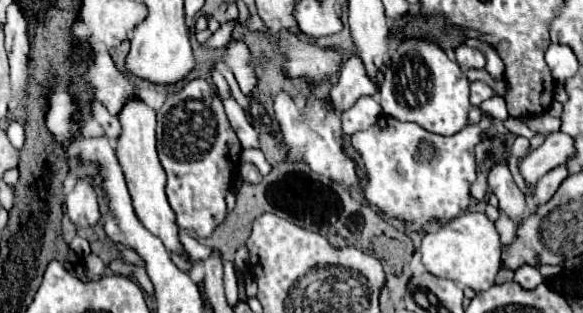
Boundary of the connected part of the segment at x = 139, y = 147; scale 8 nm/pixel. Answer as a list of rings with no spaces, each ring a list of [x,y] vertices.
[[[130,99],[124,105],[124,109],[120,111],[118,119],[122,125],[122,135],[118,137],[118,161],[120,161],[122,173],[126,177],[126,185],[128,185],[130,197],[132,197],[134,211],[136,211],[138,219],[142,221],[142,225],[150,233],[154,233],[162,239],[162,243],[168,251],[174,251],[174,253],[180,253],[182,257],[186,257],[184,247],[178,237],[180,229],[176,225],[174,211],[170,209],[170,203],[164,193],[166,173],[158,161],[158,151],[156,151],[156,113],[144,101]]]

